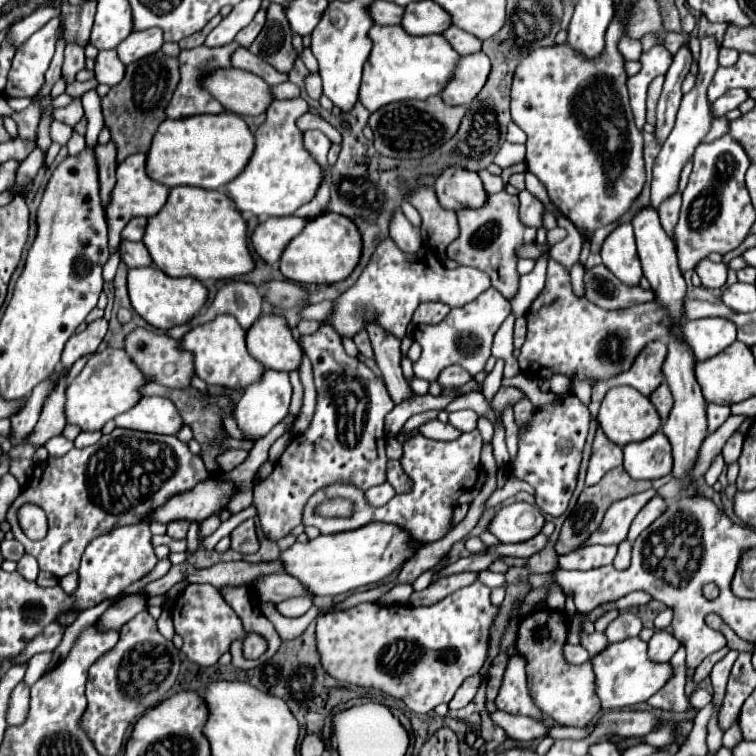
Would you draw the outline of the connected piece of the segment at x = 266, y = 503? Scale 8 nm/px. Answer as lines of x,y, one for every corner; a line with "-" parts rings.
322,323
314,335
302,337
300,343
314,363
318,397
310,427
294,435
272,475
254,489
260,525
272,541
286,537
292,527
302,523
304,505
318,489
346,481
366,491
386,481
388,457
380,445
386,441
384,417
392,411
392,399
382,377
374,375
358,357
346,355
338,331
328,323

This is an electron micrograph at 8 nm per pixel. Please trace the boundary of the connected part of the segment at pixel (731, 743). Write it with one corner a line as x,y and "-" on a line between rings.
736,721
731,728
729,728
723,735
722,743
724,747
733,748
740,741
742,741
742,734
738,724

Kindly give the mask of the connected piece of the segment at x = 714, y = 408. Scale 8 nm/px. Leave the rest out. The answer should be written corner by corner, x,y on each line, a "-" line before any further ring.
708,405
708,433
714,433
728,417
730,417
730,407
726,405

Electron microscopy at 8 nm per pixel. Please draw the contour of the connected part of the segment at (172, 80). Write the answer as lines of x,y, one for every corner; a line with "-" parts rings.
156,51
128,65
124,79
114,85
106,97
102,97
102,115
106,127
112,131
112,141
118,145
118,161
126,159
132,153
148,153
152,135
166,119
166,105
170,103
178,81
178,59

